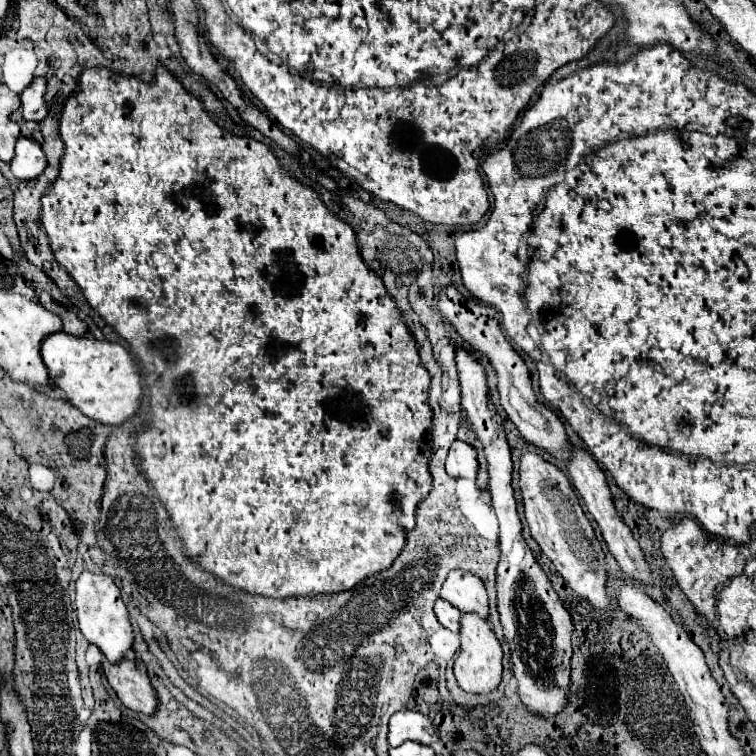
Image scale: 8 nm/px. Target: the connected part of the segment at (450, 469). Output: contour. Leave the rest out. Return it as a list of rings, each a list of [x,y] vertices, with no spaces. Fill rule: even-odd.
[[[453,441],[445,459],[445,469],[451,477],[475,479],[477,469],[479,469],[475,449],[463,441]]]

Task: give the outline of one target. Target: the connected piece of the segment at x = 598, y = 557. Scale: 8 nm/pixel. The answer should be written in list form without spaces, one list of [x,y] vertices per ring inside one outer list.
[[[525,453],[519,459],[519,489],[525,505],[525,519],[531,529],[531,537],[537,541],[541,551],[553,561],[557,573],[569,583],[569,587],[593,603],[595,609],[607,611],[609,597],[605,591],[607,565],[605,553],[595,537],[591,523],[587,521],[579,497],[571,487],[567,475],[547,463],[537,453]]]

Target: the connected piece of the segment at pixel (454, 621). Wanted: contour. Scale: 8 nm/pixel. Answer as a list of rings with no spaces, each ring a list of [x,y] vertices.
[[[437,599],[437,601],[435,601],[435,615],[437,615],[437,619],[439,619],[439,623],[441,623],[443,627],[447,627],[447,629],[453,631],[453,633],[459,631],[461,613],[459,613],[453,605],[449,605],[449,603],[443,601],[443,599]]]

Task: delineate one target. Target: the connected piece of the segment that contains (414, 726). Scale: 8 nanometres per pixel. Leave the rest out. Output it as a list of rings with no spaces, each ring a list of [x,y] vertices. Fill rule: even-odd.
[[[397,711],[389,719],[389,745],[399,747],[403,741],[417,741],[423,745],[431,745],[437,739],[437,729],[431,719],[417,711]]]

